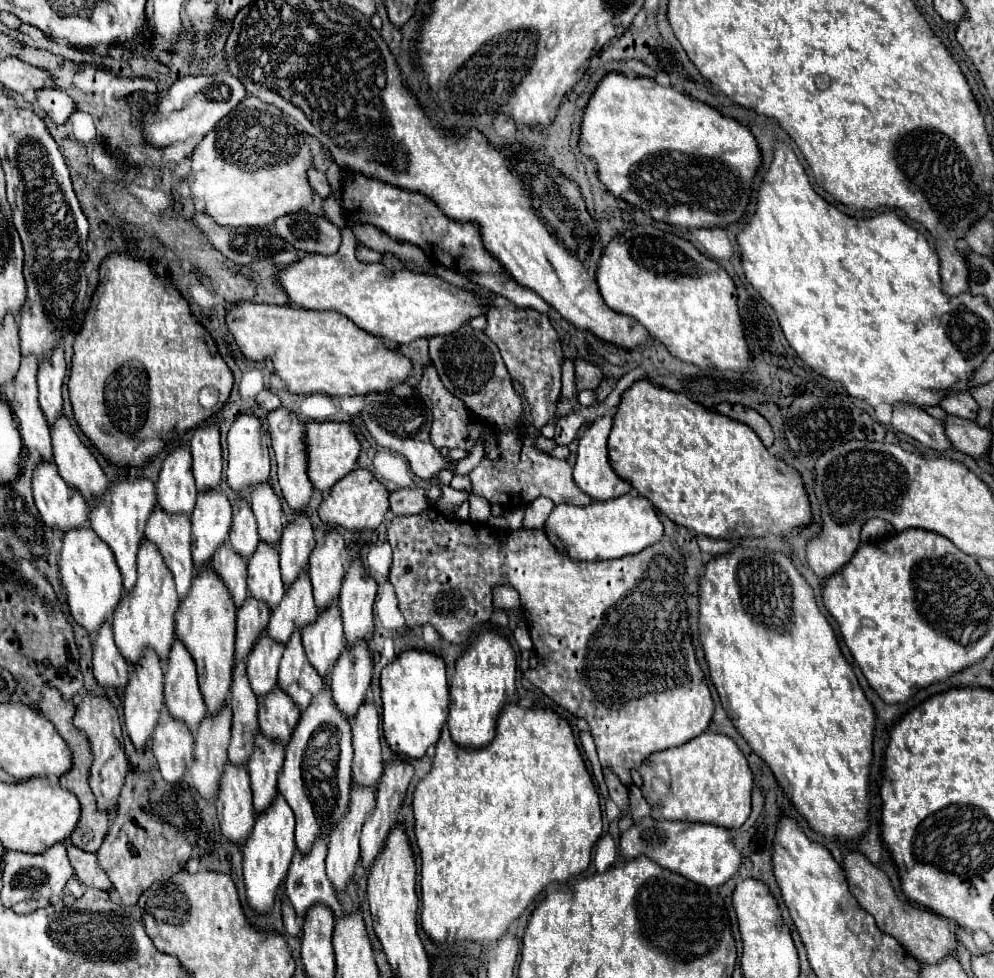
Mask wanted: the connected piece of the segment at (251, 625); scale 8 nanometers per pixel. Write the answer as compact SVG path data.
M248 596L248 604L236 612L236 658L246 658L258 634L268 626L268 608Z

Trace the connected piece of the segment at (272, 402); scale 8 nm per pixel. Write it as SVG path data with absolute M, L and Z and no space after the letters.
M264 388L264 390L256 396L256 400L258 400L258 404L262 404L268 412L280 406L280 398L278 398L270 388Z

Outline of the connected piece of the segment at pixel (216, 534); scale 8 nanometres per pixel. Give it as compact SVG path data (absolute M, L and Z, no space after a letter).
M222 490L198 492L192 512L192 556L196 568L208 564L220 544L228 540L232 506Z

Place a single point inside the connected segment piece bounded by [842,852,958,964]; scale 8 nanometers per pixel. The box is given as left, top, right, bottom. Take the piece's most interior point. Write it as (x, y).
(929, 938)

